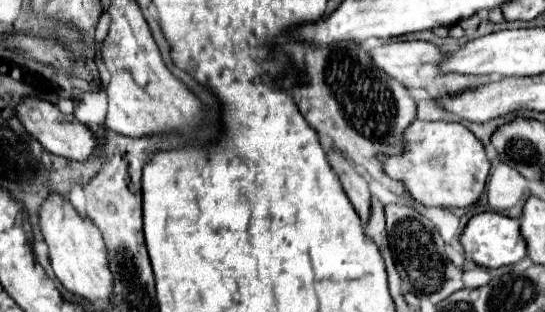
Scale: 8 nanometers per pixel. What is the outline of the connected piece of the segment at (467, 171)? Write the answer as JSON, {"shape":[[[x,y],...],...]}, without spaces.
{"shape":[[[416,119],[402,135],[404,151],[400,155],[380,155],[384,173],[402,183],[404,191],[426,207],[468,207],[484,191],[490,161],[482,141],[478,141],[462,123],[428,123]]]}

